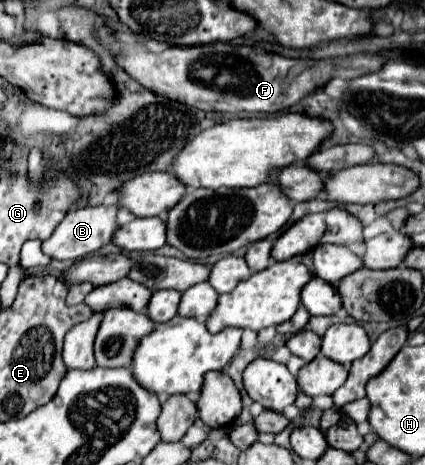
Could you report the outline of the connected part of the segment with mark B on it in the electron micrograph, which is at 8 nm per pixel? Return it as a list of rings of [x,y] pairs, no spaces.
[[[96,205],[96,207],[82,207],[70,211],[62,223],[54,229],[50,241],[50,257],[52,259],[82,259],[88,253],[98,251],[100,247],[108,245],[118,231],[118,207],[116,205]]]

